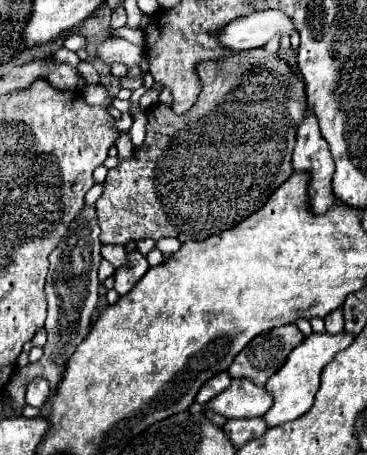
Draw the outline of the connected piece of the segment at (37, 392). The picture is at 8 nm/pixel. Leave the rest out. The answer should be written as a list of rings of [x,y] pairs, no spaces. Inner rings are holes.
[[[39,376],[39,378],[35,378],[35,380],[27,386],[27,396],[25,396],[25,400],[27,400],[29,406],[41,408],[41,406],[45,404],[45,400],[49,398],[49,394],[51,394],[49,382],[47,382],[43,376]]]

